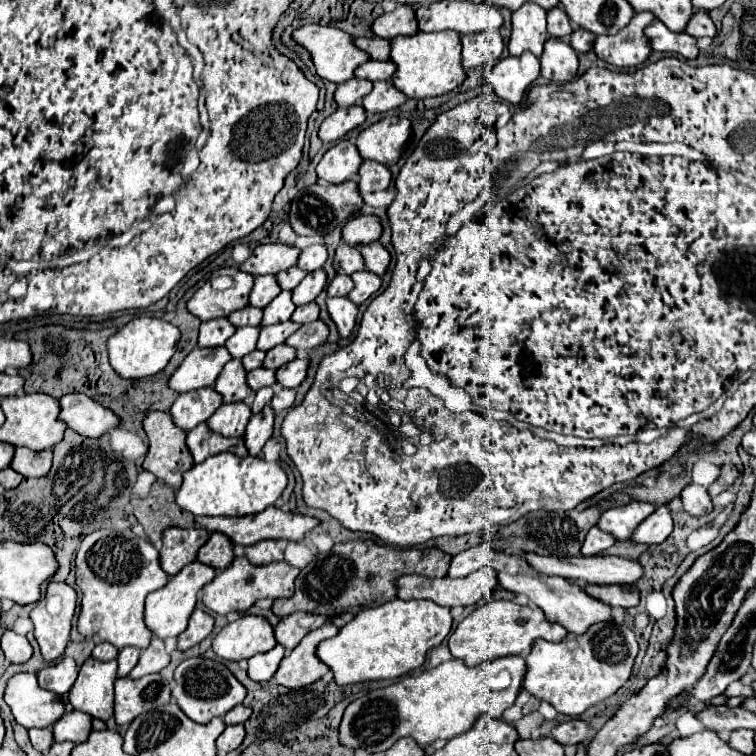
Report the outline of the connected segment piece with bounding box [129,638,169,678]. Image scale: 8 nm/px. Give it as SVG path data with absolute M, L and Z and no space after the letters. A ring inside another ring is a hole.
M153 638L151 644L149 644L149 648L145 648L141 652L141 658L139 658L137 666L131 670L129 676L131 678L141 678L141 676L147 676L147 674L163 670L167 664L169 664L169 654L165 650L163 640Z

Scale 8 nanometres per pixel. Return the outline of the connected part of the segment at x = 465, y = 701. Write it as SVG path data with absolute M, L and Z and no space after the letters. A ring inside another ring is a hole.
M521 656L497 658L475 668L453 658L419 676L405 676L397 684L377 688L353 700L345 708L339 740L343 746L365 748L367 752L383 752L405 736L413 738L419 746L427 746L437 738L451 740L469 730L483 714L499 718L505 708L513 706L523 674L525 662Z

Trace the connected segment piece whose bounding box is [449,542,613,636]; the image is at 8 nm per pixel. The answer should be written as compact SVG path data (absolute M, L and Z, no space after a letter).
M481 542L457 556L453 556L451 560L451 568L449 568L449 576L459 578L459 576L467 576L471 572L477 570L477 566L491 566L497 576L499 576L499 584L505 590L511 590L515 594L525 594L531 604L539 606L545 616L557 624L561 624L567 632L581 636L585 634L585 630L589 630L589 626L597 624L597 622L611 622L611 608L607 604L601 604L601 600L593 600L593 596L589 596L585 590L581 590L577 584L567 582L565 578L559 576L543 576L539 572L535 572L523 558L519 556L507 556L499 550L493 550L487 542Z

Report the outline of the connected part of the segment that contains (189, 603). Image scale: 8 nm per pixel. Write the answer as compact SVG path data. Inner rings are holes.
M195 560L195 562L187 564L177 576L171 576L163 588L151 592L145 600L145 624L149 626L149 630L153 630L153 634L159 638L181 634L187 628L187 620L189 620L191 612L195 610L199 590L205 584L209 584L215 576L217 576L217 570L213 570L213 566L207 566L199 560Z

